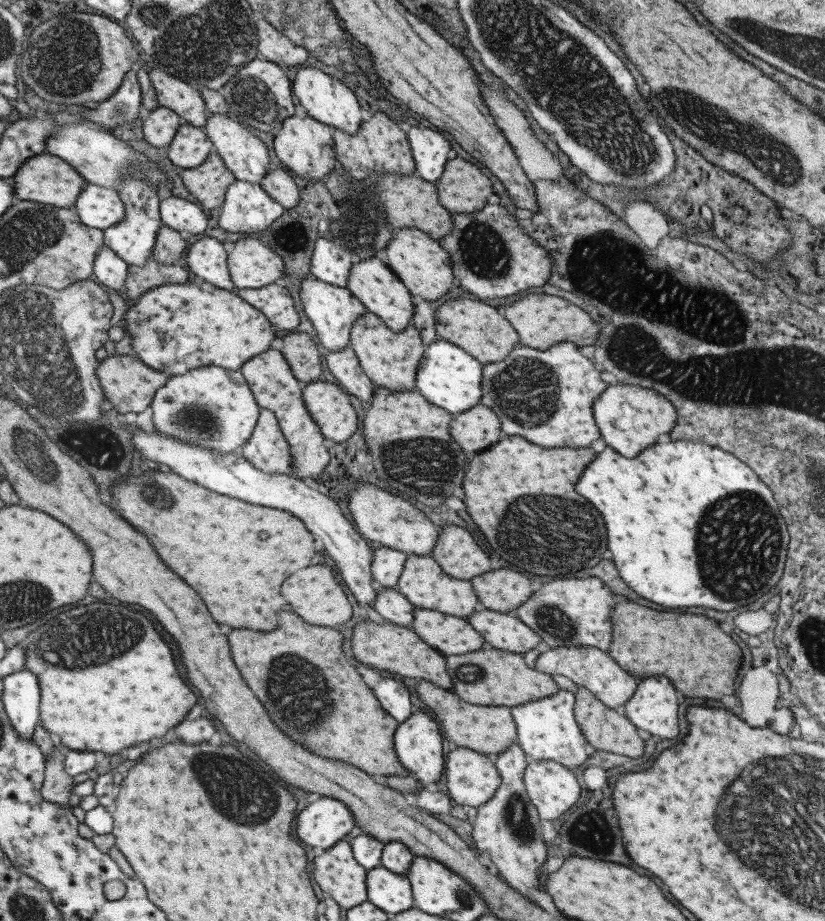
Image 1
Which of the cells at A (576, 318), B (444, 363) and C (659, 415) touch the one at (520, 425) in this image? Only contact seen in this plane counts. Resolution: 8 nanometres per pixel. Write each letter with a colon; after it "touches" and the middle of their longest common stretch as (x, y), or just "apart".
A: touches (550, 345)
B: touches (480, 383)
C: touches (591, 411)

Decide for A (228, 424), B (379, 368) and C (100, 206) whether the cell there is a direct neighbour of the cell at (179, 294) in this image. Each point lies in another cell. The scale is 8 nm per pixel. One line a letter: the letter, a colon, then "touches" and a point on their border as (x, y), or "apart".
A: touches (204, 365)
B: apart
C: apart

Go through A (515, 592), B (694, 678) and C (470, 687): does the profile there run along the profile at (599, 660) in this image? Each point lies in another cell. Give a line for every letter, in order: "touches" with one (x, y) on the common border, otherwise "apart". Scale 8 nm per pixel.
A: apart
B: touches (620, 666)
C: touches (541, 672)

